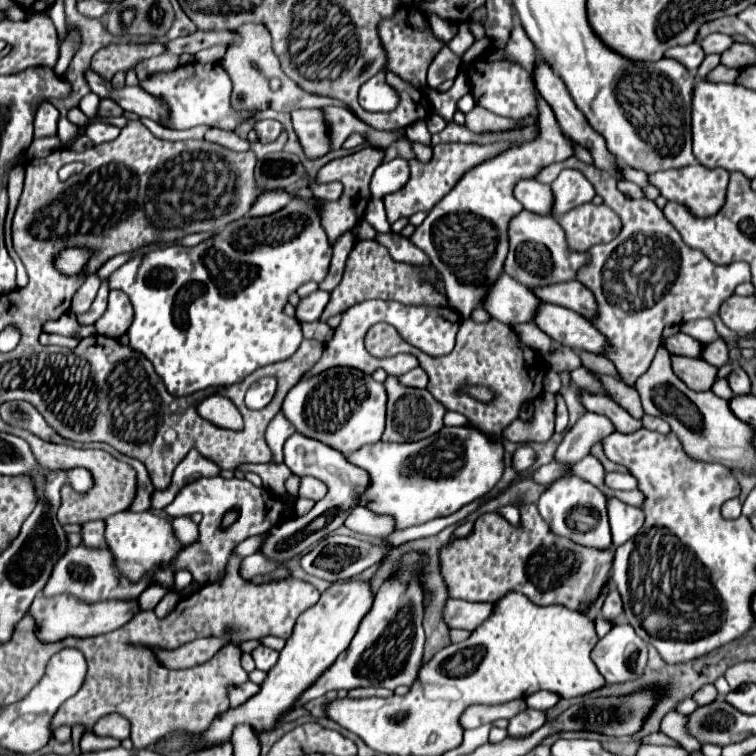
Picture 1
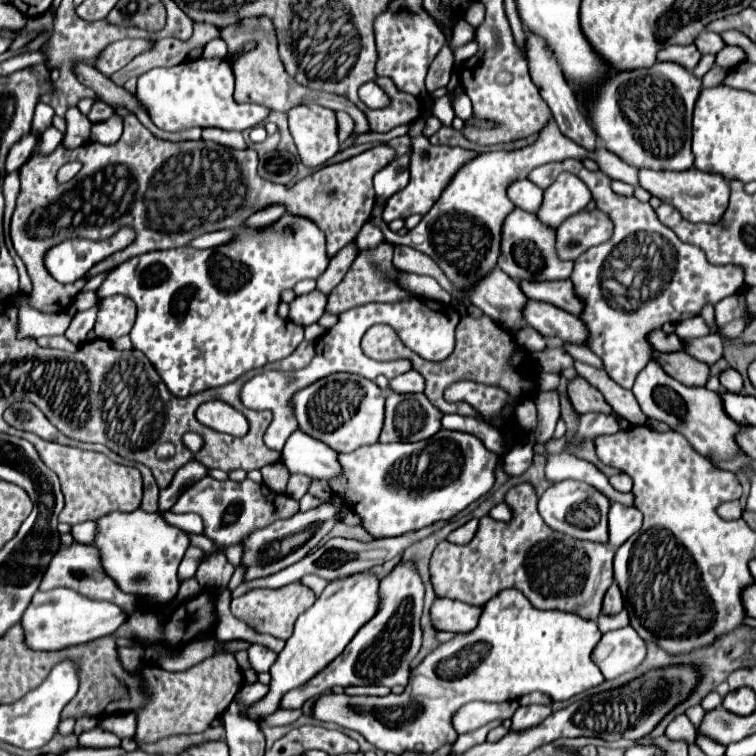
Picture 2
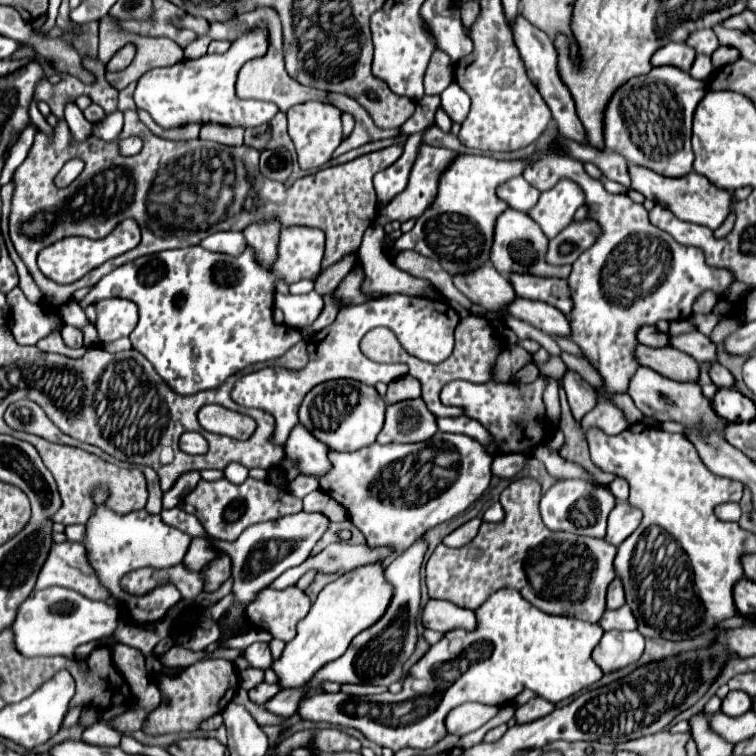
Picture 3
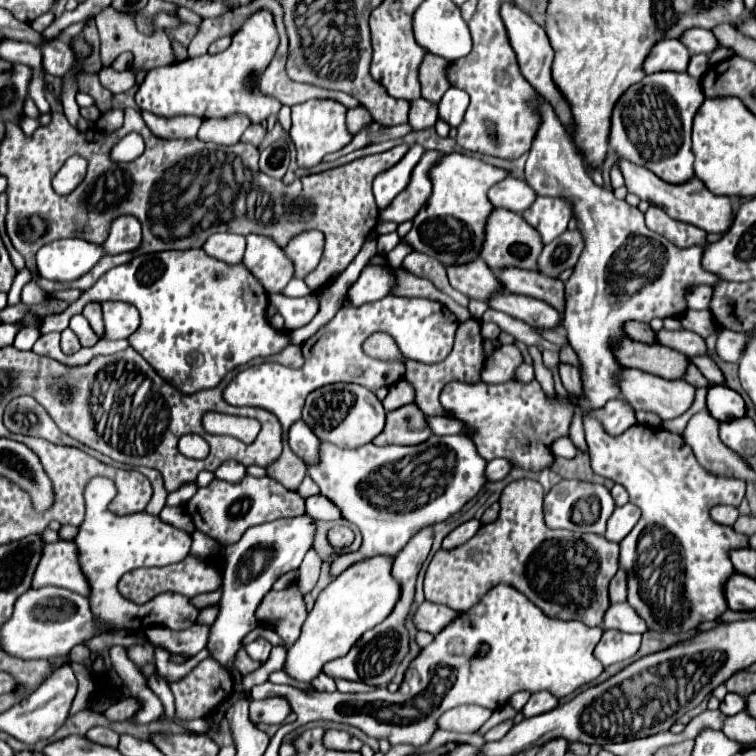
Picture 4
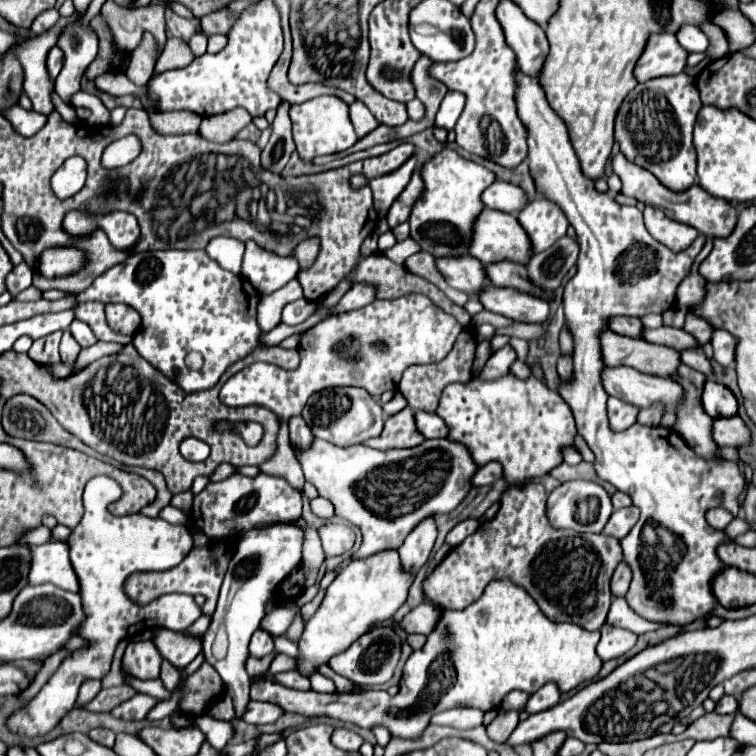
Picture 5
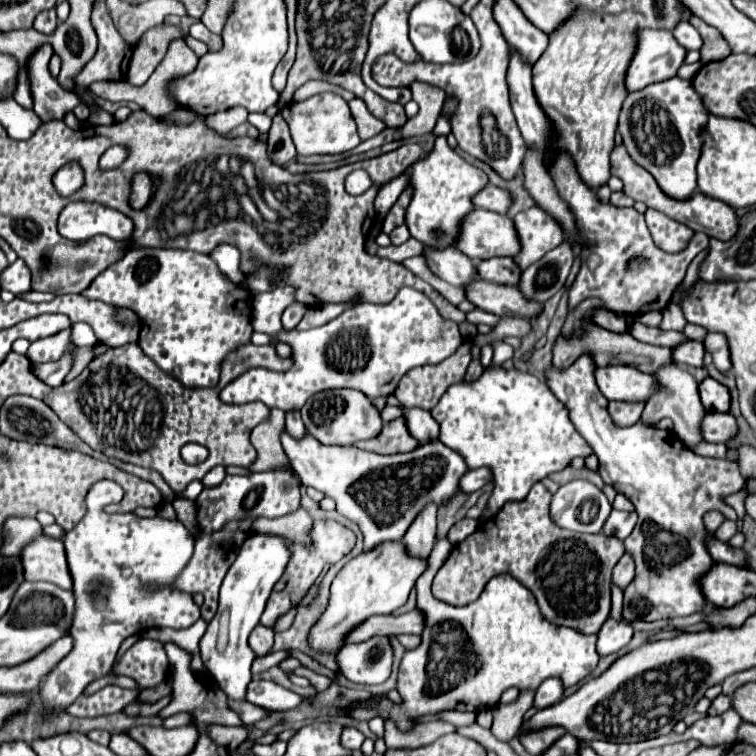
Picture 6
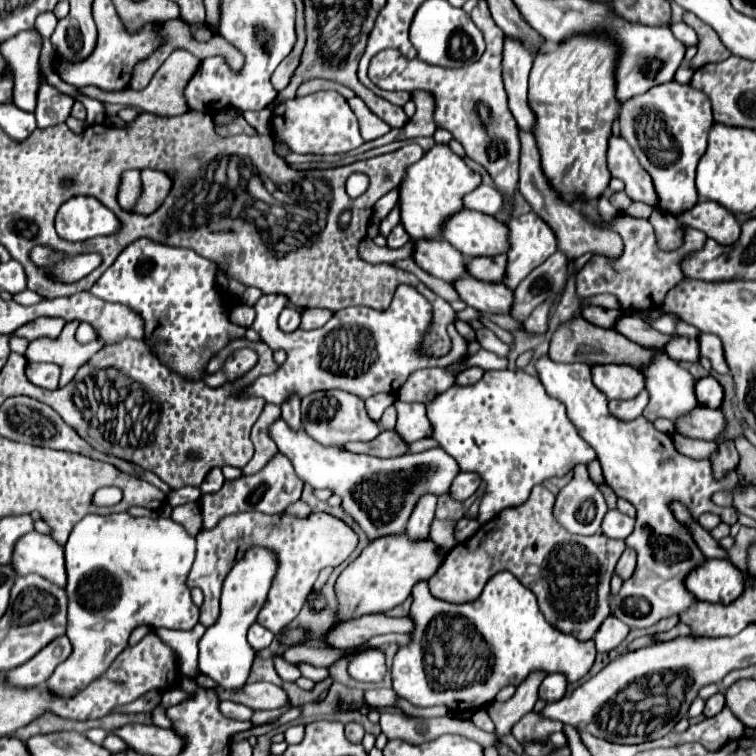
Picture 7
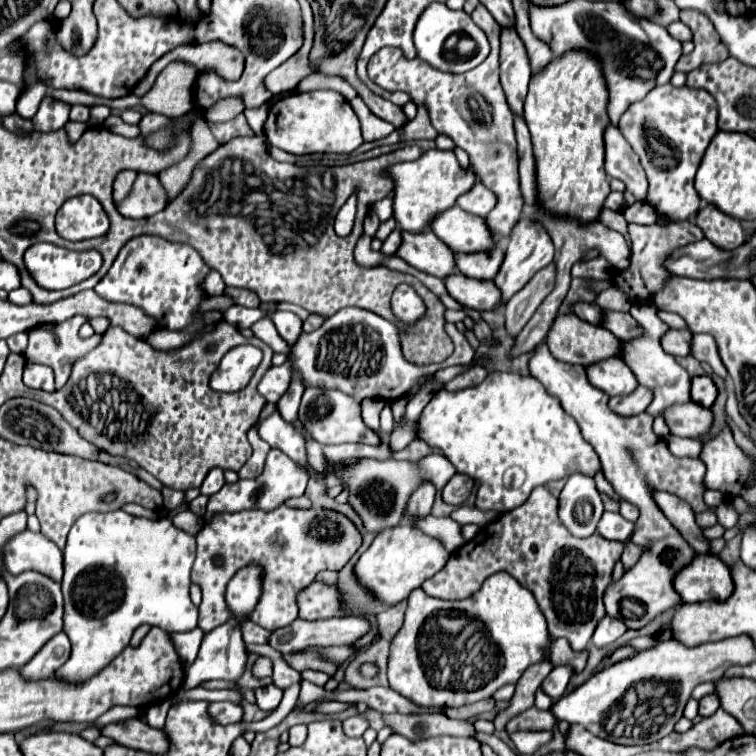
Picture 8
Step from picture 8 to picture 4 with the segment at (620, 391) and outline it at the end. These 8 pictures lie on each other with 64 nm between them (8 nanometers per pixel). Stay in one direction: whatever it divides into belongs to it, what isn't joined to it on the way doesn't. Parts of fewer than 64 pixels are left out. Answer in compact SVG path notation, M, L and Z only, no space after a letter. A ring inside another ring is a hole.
M626 368L620 374L620 388L622 388L622 398L638 412L652 412L658 414L662 420L670 420L670 418L678 418L684 412L688 412L688 408L694 402L696 396L696 388L688 382L682 380L664 380L660 376L648 374L648 372L640 372L636 368Z

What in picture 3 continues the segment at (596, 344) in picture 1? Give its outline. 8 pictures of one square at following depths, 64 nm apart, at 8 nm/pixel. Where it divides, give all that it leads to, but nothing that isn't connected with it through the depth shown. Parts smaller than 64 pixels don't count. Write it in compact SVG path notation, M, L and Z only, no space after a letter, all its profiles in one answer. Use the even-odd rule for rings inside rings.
M516 298L510 306L508 312L512 316L518 316L520 320L536 326L538 330L550 334L550 336L570 336L570 320L566 314L556 310L550 304L536 302L536 300L526 300L526 298Z

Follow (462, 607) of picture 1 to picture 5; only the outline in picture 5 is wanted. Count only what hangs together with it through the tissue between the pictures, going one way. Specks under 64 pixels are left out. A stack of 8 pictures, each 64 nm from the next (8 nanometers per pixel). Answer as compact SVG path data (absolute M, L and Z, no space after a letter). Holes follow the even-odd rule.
M422 602L420 606L416 606L402 622L400 626L408 632L408 634L428 634L432 632L432 628L436 628L440 620L440 608L430 604L430 602Z

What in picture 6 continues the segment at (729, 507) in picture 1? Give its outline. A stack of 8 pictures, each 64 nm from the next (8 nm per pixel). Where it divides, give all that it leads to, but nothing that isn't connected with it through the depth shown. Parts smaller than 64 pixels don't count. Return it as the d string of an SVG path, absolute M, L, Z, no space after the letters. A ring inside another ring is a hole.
M712 510L712 512L708 512L708 514L704 516L704 524L706 524L706 528L708 528L710 532L716 532L724 520L726 520L726 516L724 516L722 512L718 512L718 510Z

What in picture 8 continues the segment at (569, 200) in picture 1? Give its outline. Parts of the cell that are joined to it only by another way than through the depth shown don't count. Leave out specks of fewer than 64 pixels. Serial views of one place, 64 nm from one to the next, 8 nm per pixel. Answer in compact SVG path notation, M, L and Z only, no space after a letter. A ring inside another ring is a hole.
M520 218L516 222L516 228L512 228L510 232L510 240L508 240L508 248L506 248L506 258L500 266L498 276L494 278L496 286L500 288L502 296L504 296L504 304L512 298L512 294L516 294L540 268L544 268L546 264L550 264L554 258L554 244L548 236L548 232L544 230L544 226L532 218Z

